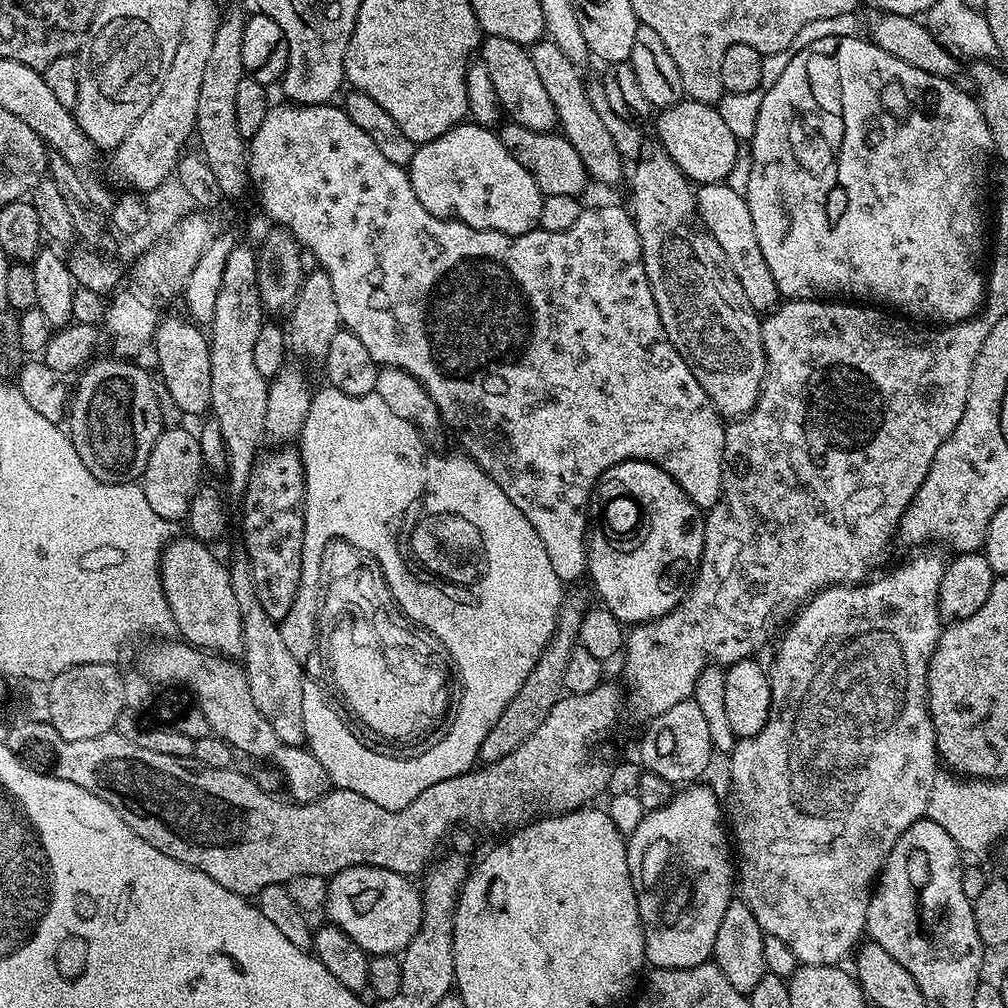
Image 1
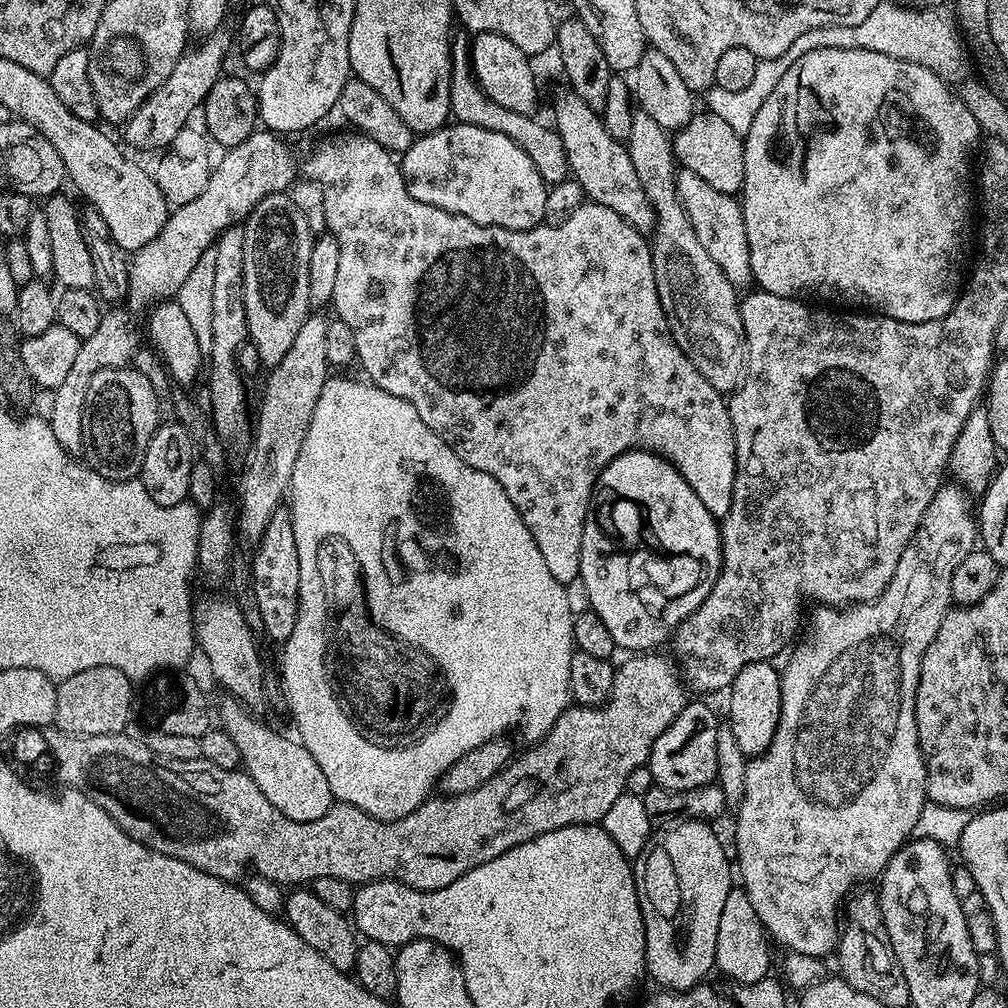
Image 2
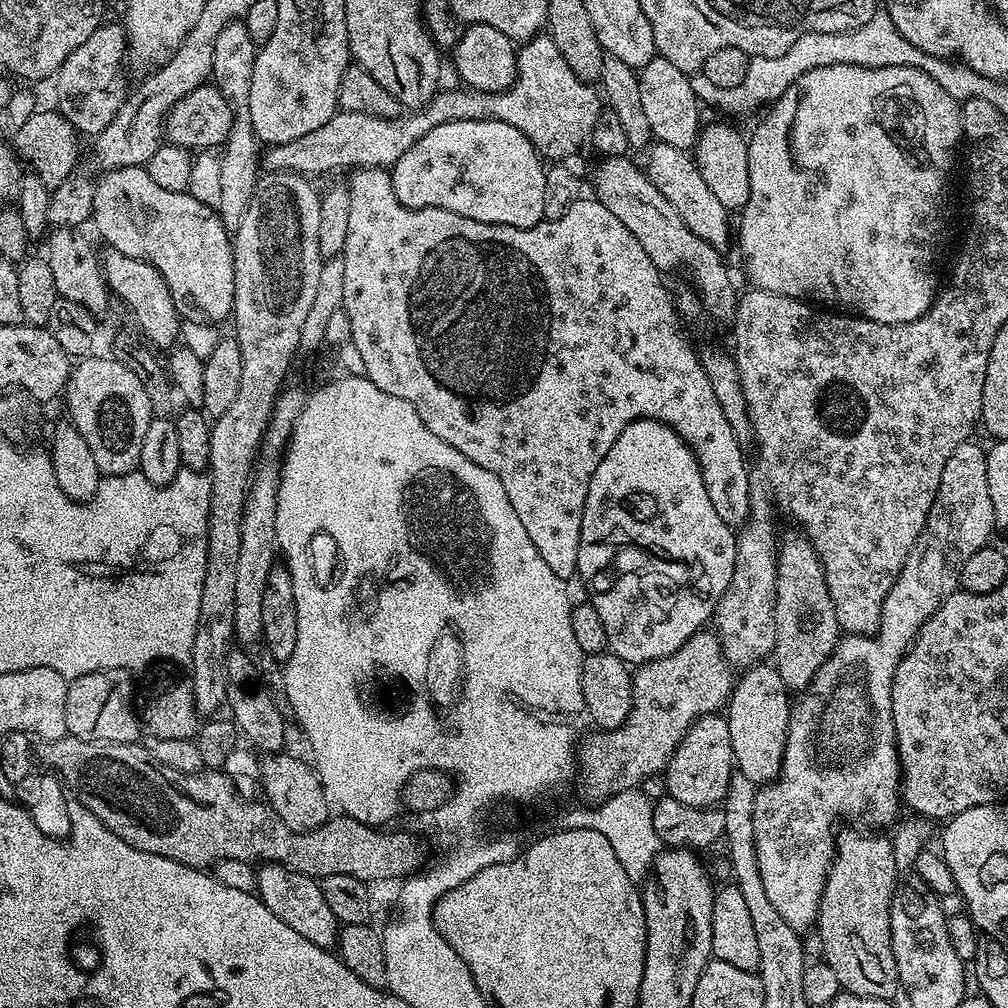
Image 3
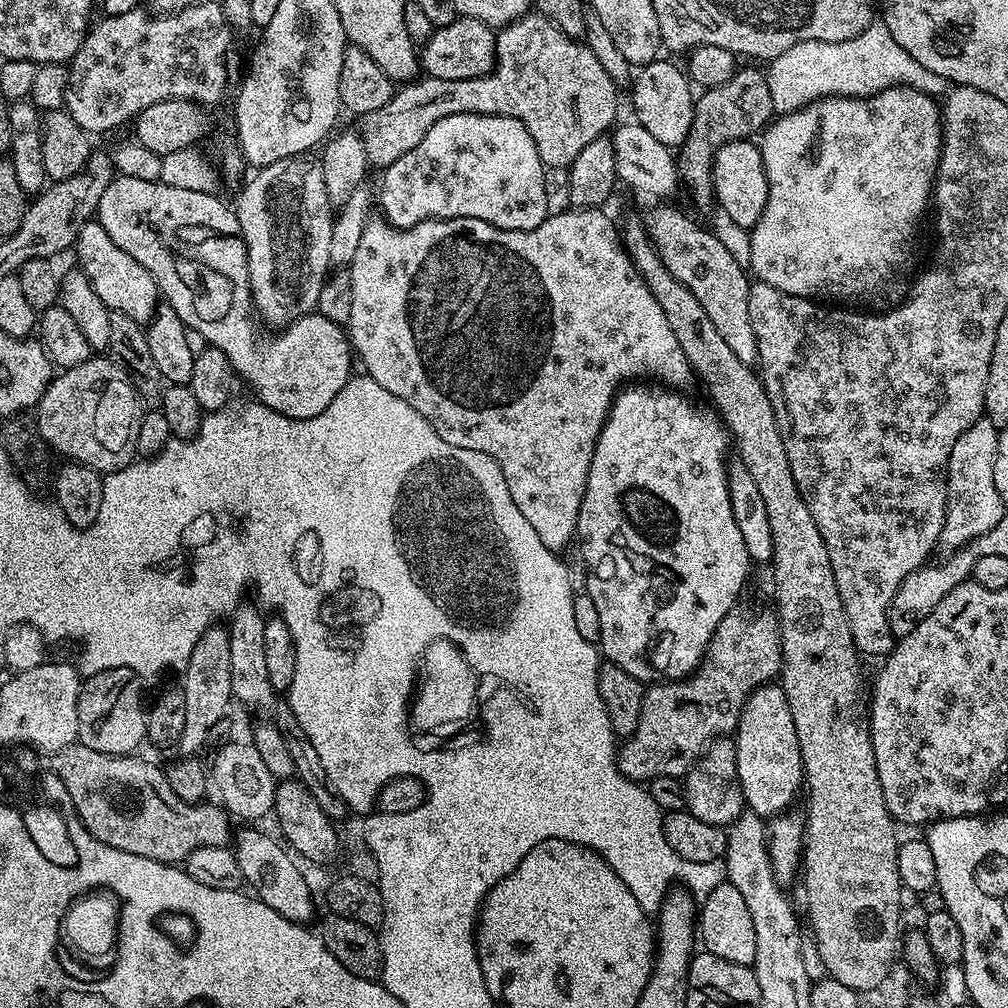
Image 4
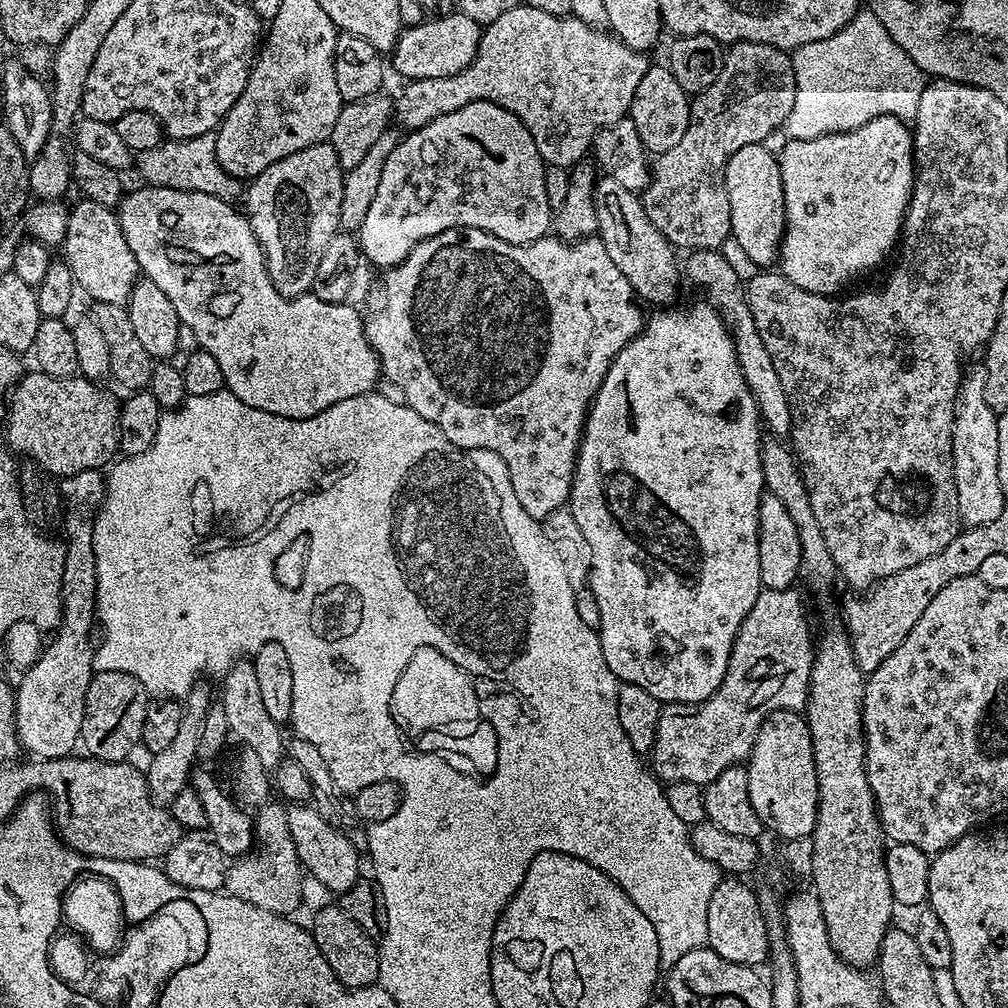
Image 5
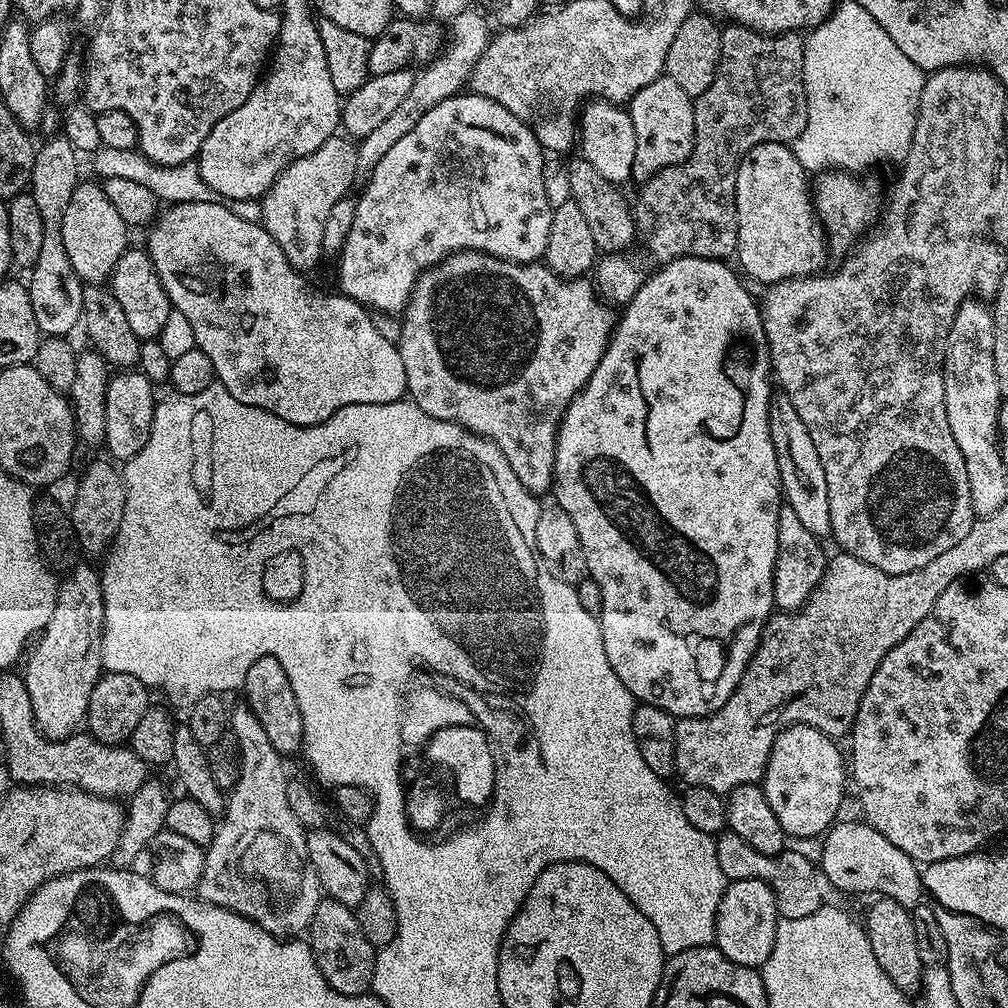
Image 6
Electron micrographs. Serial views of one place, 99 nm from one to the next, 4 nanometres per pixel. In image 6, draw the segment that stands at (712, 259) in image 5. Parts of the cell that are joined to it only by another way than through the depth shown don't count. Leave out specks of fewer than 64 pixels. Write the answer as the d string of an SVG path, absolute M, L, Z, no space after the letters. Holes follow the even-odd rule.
M782 391L772 397L772 405L768 408L770 422L770 438L774 442L774 454L778 458L778 474L780 475L780 491L786 506L794 510L802 526L810 530L817 538L828 538L832 534L830 524L830 498L826 494L826 470L822 470L822 458L818 458L818 449L814 446L814 438L806 431L806 425L794 410L794 402Z

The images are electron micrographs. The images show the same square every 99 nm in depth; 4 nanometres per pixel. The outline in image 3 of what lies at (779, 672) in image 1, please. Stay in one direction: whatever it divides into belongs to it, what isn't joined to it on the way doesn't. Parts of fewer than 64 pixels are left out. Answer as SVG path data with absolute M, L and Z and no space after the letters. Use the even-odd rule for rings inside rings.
M975 442L958 446L958 450L954 450L954 454L950 454L946 466L942 469L942 482L938 486L938 494L934 498L934 506L930 510L926 526L922 530L922 534L918 538L914 550L910 550L910 558L906 558L906 566L902 566L902 574L898 574L898 578L894 582L890 594L886 594L886 602L882 606L880 629L876 631L875 636L845 635L841 638L836 643L836 649L832 651L830 658L826 658L826 662L822 662L818 674L814 674L814 678L808 683L808 687L797 695L800 696L797 700L795 697L794 703L791 705L792 713L788 719L788 737L786 738L786 746L784 747L780 775L771 784L763 785L757 791L754 798L754 846L756 847L758 874L762 876L762 887L766 890L766 895L770 898L770 903L774 905L774 910L778 910L778 914L782 914L782 919L786 921L786 926L790 926L801 934L807 933L807 928L811 929L815 925L816 917L820 914L822 890L824 889L824 883L828 877L828 871L832 865L832 857L834 855L834 831L832 832L832 827L839 822L840 816L860 816L864 812L864 820L868 823L865 825L880 830L883 829L880 828L883 824L889 824L889 826L895 825L898 817L901 815L899 812L900 808L902 809L902 769L900 766L900 755L896 749L896 731L894 730L894 718L892 717L894 674L898 670L898 662L902 662L902 658L907 654L908 649L911 648L924 623L935 614L938 606L949 594L960 588L960 571L966 562L966 558L970 558L970 554L974 554L974 550L982 550L989 547L991 540L988 539L991 538L992 532L994 533L996 523L994 522L994 505L990 502L990 486L986 486L987 457L987 451L983 447L980 449Z

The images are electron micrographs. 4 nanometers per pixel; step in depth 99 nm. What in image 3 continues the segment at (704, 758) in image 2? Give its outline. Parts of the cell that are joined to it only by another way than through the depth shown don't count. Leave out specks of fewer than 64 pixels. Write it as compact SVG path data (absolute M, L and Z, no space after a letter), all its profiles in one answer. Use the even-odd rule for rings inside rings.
M713 714L700 716L692 723L662 775L668 787L668 795L678 802L686 802L686 806L695 808L714 808L723 805L733 771L730 726L723 715Z

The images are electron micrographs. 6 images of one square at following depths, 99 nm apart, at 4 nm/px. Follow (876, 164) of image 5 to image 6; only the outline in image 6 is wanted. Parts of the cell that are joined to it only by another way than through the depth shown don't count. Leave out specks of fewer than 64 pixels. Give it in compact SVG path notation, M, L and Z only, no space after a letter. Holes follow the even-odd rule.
M829 170L815 177L810 196L814 201L814 212L823 225L827 247L833 253L847 253L875 225L882 211L881 197L876 197L879 192L878 185L867 184L864 178L848 172Z

